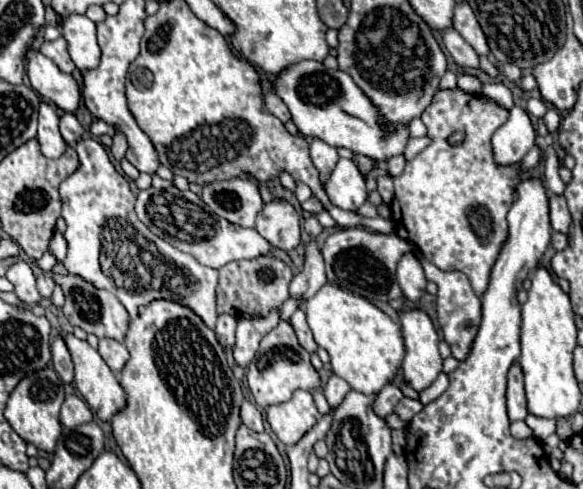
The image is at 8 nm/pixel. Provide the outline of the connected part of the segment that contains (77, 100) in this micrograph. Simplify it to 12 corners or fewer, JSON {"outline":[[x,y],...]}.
{"outline":[[28,51],[36,93],[68,113],[82,107],[80,85],[54,61]]}

